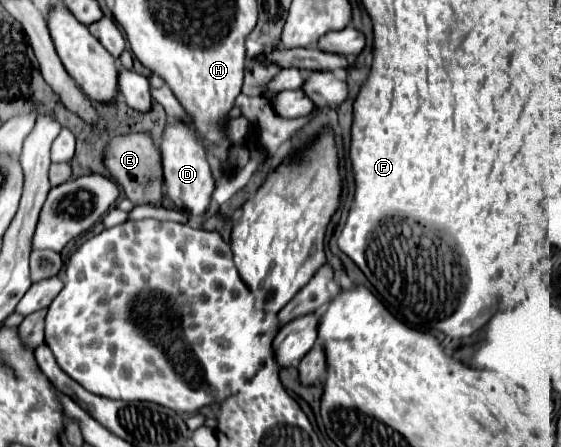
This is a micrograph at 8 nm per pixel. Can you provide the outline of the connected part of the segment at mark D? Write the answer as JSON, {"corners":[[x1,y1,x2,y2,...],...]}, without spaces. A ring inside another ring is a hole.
{"corners":[[183,123,167,125,163,133,161,151,163,151,163,175,167,179,167,197,175,203,179,211,185,209,195,217,203,215,209,209,209,199,215,189,215,179,211,165,207,161,205,147,195,139,195,129]]}

